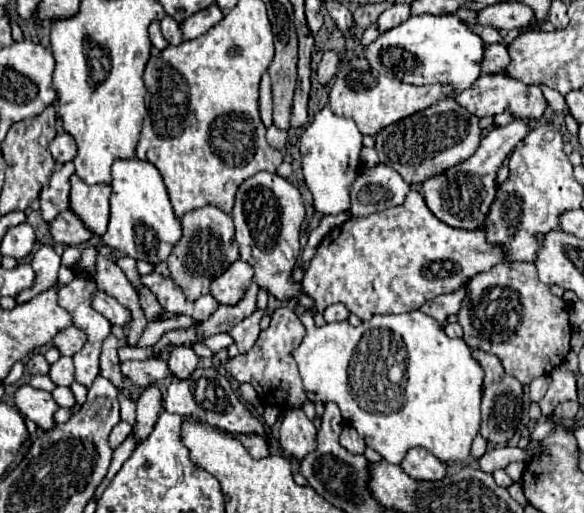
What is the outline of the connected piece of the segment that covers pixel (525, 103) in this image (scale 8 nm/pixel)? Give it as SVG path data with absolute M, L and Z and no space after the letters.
M484 74L480 76L474 86L468 90L462 90L460 94L454 96L460 106L464 106L470 114L482 118L482 116L496 116L500 112L510 112L514 118L522 120L540 120L544 110L546 110L546 98L536 84L524 84L520 80L508 78L504 74Z

